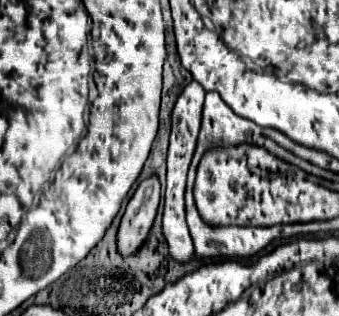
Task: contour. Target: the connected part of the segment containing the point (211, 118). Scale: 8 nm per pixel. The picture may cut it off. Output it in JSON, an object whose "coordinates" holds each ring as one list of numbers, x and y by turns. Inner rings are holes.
{"coordinates":[[206,92,202,128,200,128,198,146,192,160,192,174,206,150,254,142,258,136,262,136,260,126,234,114,230,106,220,98,218,92]]}

